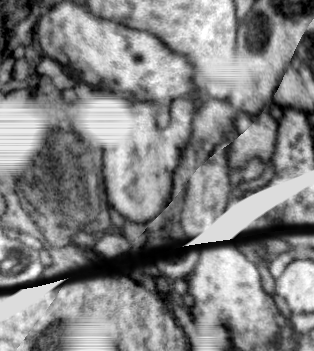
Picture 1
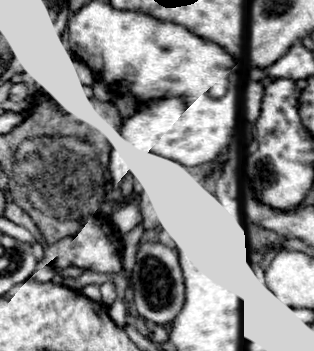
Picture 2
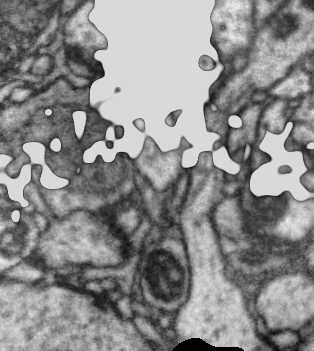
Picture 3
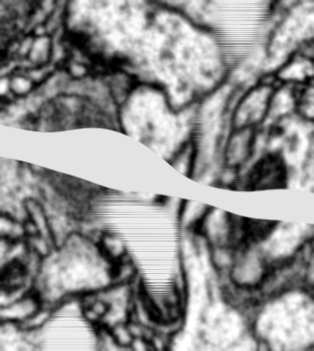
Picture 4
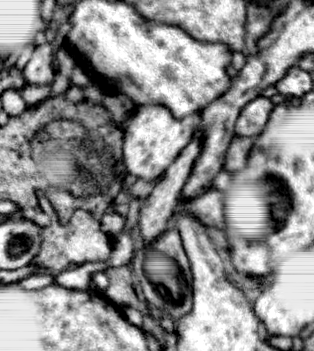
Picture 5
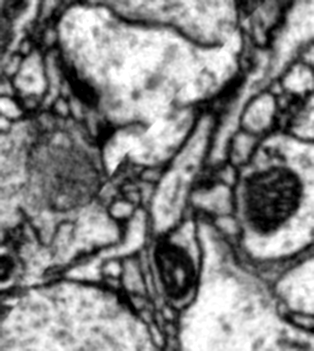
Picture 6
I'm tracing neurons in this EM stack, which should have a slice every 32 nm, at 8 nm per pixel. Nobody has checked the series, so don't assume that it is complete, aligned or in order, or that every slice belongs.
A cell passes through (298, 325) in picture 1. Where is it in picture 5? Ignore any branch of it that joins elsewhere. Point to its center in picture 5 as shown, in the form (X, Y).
(283, 343)

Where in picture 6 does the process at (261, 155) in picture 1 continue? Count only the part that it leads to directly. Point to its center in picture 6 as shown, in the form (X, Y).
(260, 116)

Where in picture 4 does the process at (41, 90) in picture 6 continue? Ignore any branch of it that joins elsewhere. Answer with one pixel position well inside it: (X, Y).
(40, 54)

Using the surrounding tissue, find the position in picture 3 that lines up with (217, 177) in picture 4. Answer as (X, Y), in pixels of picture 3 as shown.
(218, 188)

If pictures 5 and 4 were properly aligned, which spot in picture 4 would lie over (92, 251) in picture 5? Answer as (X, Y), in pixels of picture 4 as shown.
(90, 278)

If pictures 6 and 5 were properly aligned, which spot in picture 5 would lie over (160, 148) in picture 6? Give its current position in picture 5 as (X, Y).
(158, 156)

